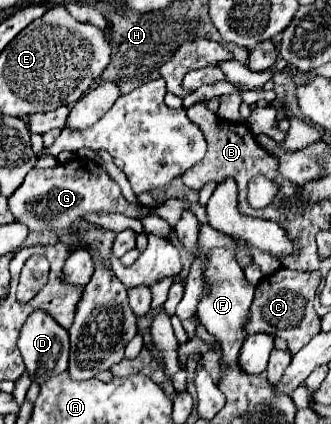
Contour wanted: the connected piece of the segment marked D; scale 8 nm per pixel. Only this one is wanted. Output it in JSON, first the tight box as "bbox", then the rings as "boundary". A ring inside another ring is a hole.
{"bbox":[18,311,70,385],"boundary":[[[34,311],[26,323],[20,329],[20,337],[18,337],[18,349],[24,357],[24,365],[26,371],[30,375],[30,379],[38,385],[46,383],[50,377],[60,375],[68,369],[68,355],[70,355],[70,341],[68,341],[68,331],[62,329],[50,315],[46,315],[44,311]]]}

